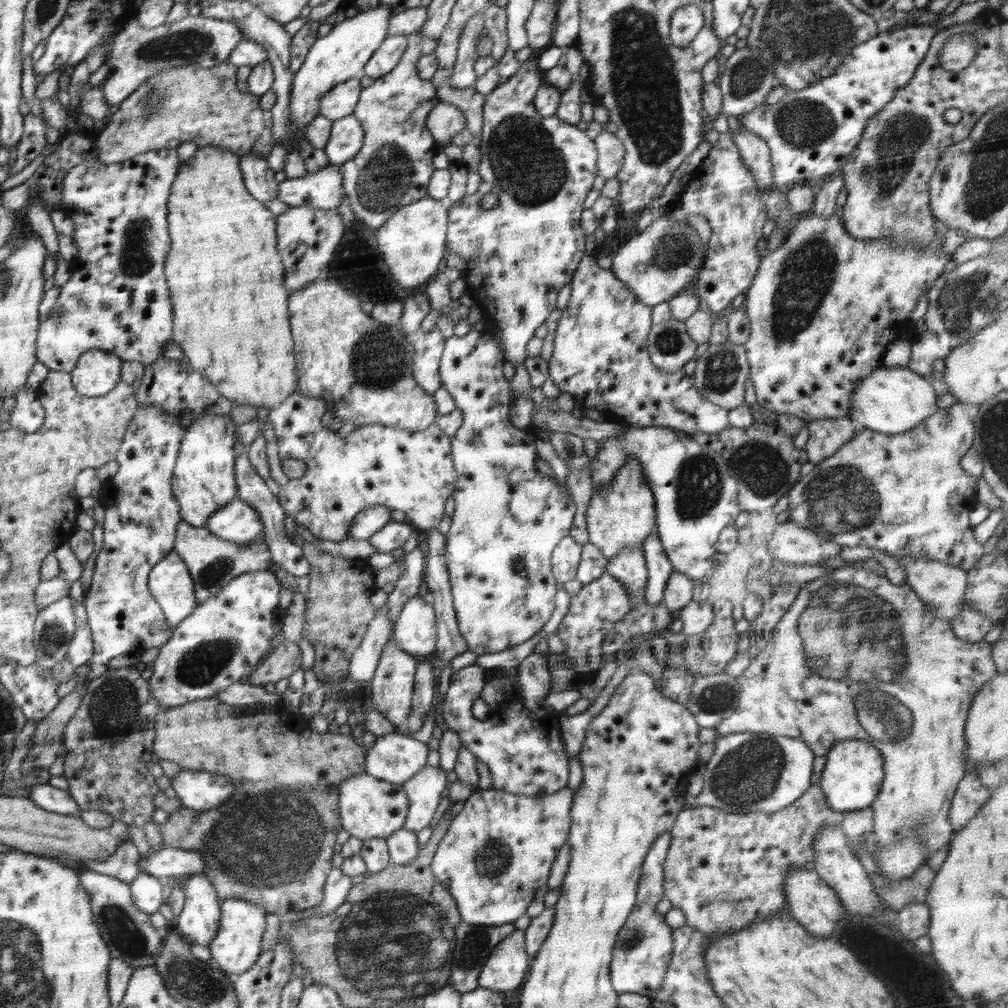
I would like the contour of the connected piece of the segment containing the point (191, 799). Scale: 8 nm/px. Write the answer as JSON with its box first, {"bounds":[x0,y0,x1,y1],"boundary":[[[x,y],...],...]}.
{"bounds":[170,769,236,812],"boundary":[[[181,769],[170,776],[170,786],[176,791],[177,799],[184,808],[193,812],[212,810],[230,800],[236,785],[230,777],[220,776],[214,772],[200,772]]]}

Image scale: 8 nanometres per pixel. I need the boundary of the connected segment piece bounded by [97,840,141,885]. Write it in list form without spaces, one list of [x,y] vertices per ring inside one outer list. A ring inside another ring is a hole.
[[[126,840],[124,844],[120,844],[116,848],[114,855],[110,859],[102,861],[97,869],[104,875],[120,879],[121,882],[130,885],[141,874],[138,869],[138,860],[140,860],[140,855],[136,845],[132,841]]]

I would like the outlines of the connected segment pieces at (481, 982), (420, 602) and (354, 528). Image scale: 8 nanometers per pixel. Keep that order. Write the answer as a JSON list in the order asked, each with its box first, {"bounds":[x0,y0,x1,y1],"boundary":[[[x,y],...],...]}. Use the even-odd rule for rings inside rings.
[{"bounds":[478,930,530,993],"boundary":[[[516,930],[488,956],[478,976],[478,986],[501,993],[514,990],[524,984],[530,964],[525,950],[525,932]]]},{"bounds":[394,594,436,659],"boundary":[[[418,594],[404,603],[396,619],[394,644],[417,659],[423,659],[436,650],[436,624],[434,607]]]},{"bounds":[349,505,392,540],"boundary":[[[376,505],[360,511],[352,522],[349,539],[364,540],[379,532],[391,521],[392,508]]]}]

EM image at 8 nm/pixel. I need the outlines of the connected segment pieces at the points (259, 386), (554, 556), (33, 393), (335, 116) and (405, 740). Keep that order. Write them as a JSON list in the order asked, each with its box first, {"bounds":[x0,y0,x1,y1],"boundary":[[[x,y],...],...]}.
[{"bounds":[164,145,298,407],"boundary":[[[204,145],[194,155],[178,167],[178,173],[174,177],[174,183],[170,187],[168,205],[168,226],[171,238],[171,246],[165,260],[164,274],[170,291],[172,301],[172,340],[180,346],[184,352],[184,359],[194,370],[206,375],[208,381],[216,387],[221,396],[231,400],[233,405],[252,405],[252,407],[279,406],[284,399],[298,390],[298,376],[296,368],[296,355],[293,351],[293,338],[290,326],[290,312],[288,312],[288,290],[284,288],[284,265],[280,253],[276,248],[276,216],[253,198],[242,177],[240,169],[240,157],[228,150],[222,150],[216,145]]]},{"bounds":[551,536,583,582],"boundary":[[[570,536],[560,540],[551,554],[551,571],[556,582],[568,582],[574,579],[580,562],[583,546],[575,542]]]},{"bounds":[9,384,46,434],"boundary":[[[25,384],[13,394],[13,398],[16,400],[16,407],[9,422],[12,429],[25,434],[37,432],[46,416],[42,404],[38,402],[37,391]]]},{"bounds":[318,77,362,121],"boundary":[[[360,77],[340,82],[320,98],[318,108],[320,115],[336,121],[352,114],[356,104],[358,104],[362,89]]]},{"bounds":[365,730,428,785],"boundary":[[[397,730],[377,737],[365,755],[365,772],[397,785],[402,785],[426,765],[428,745]]]}]

